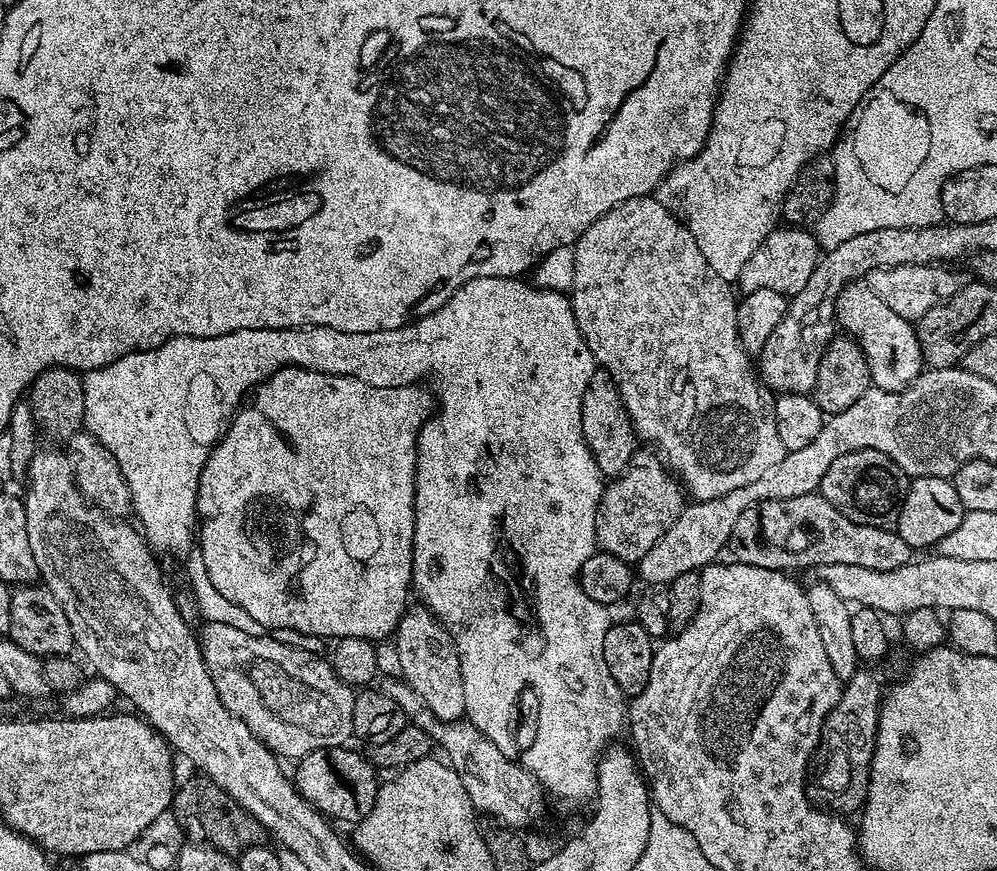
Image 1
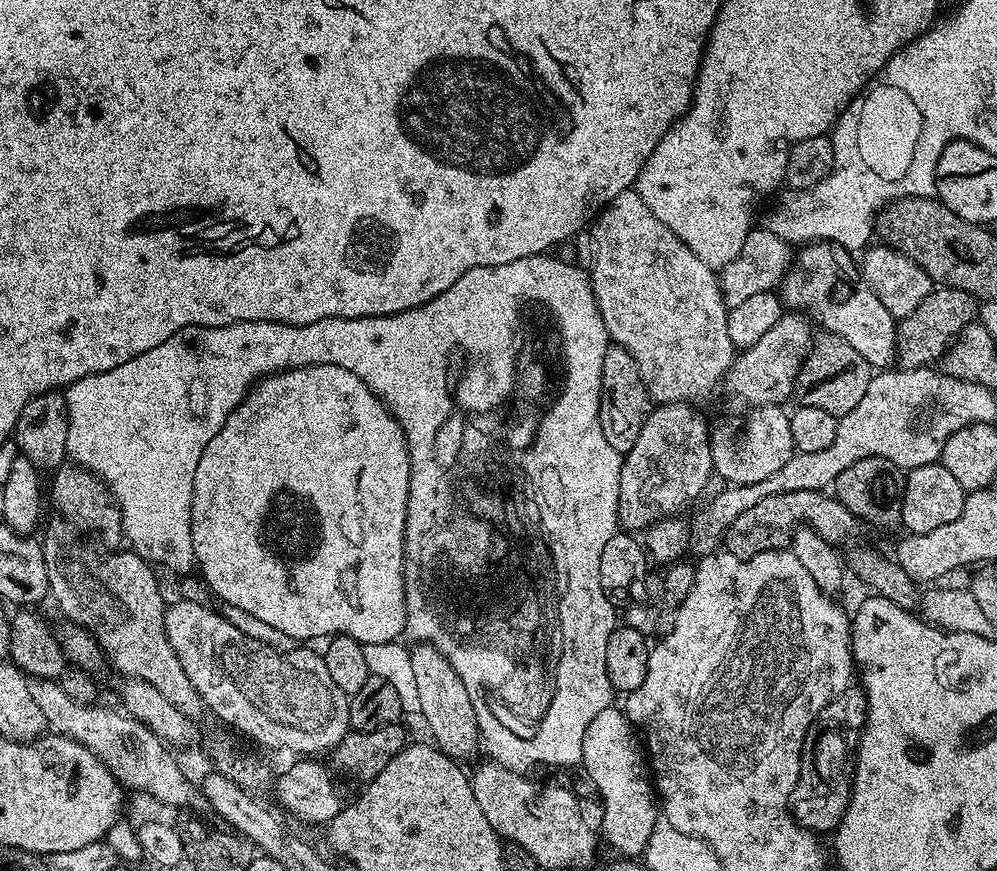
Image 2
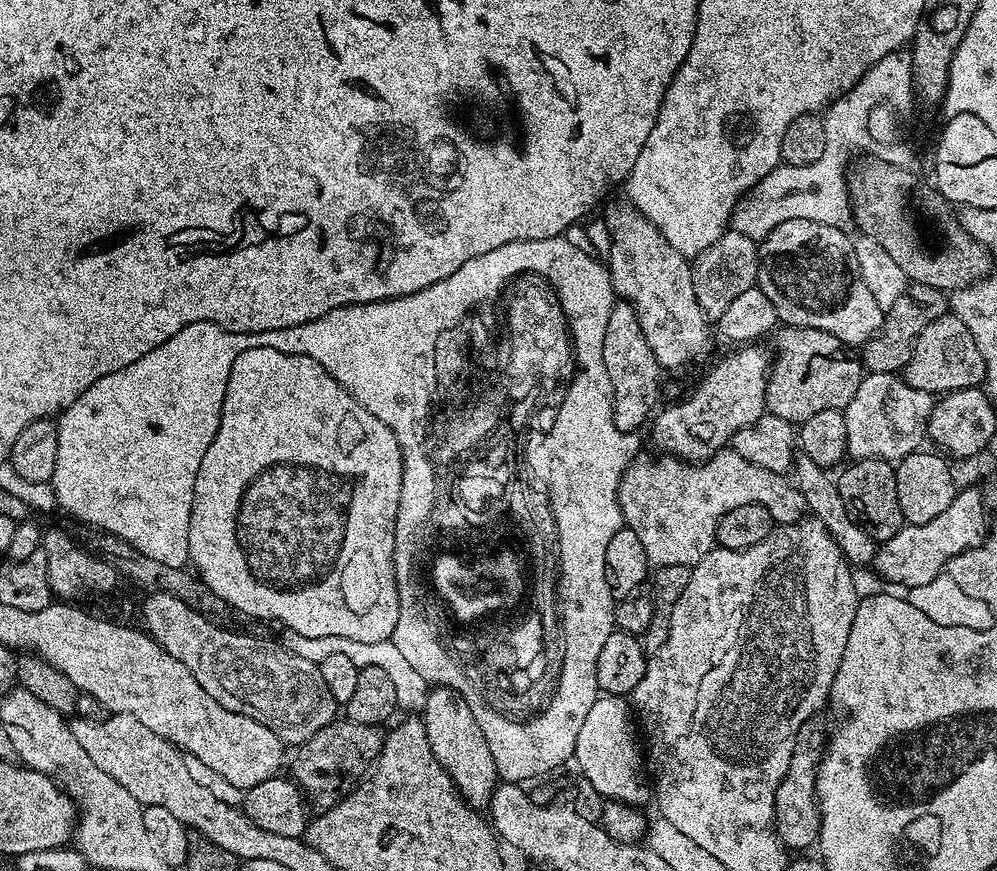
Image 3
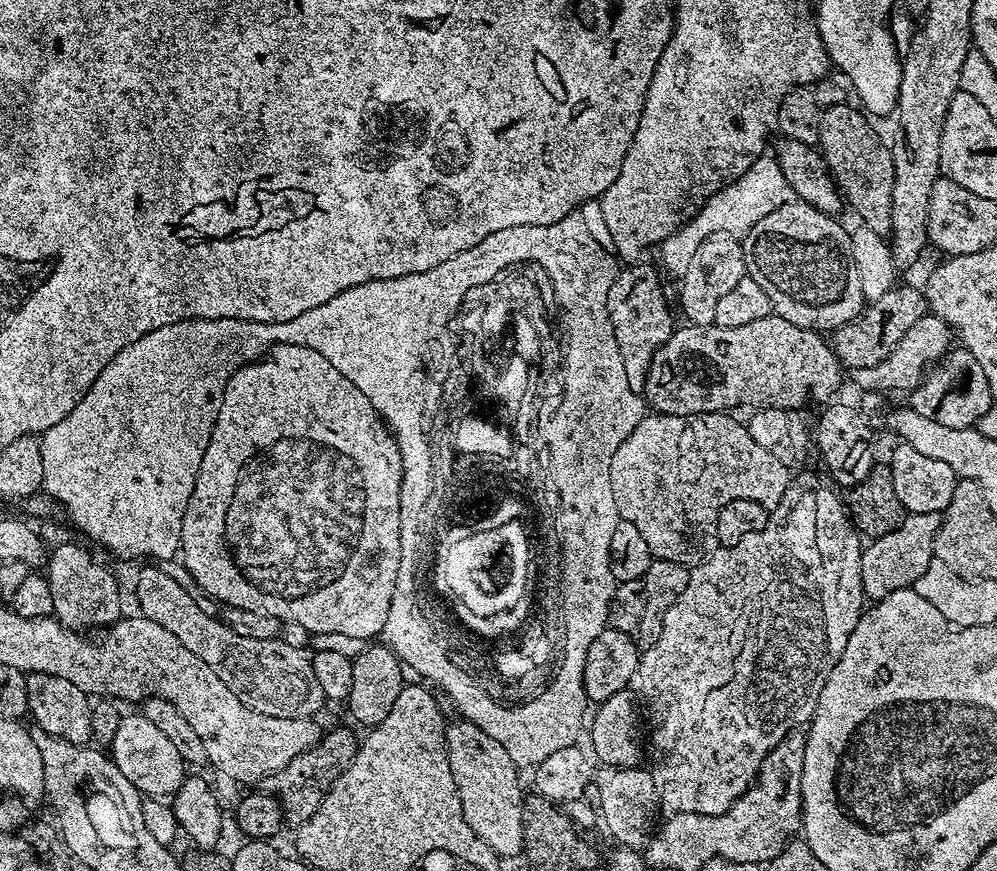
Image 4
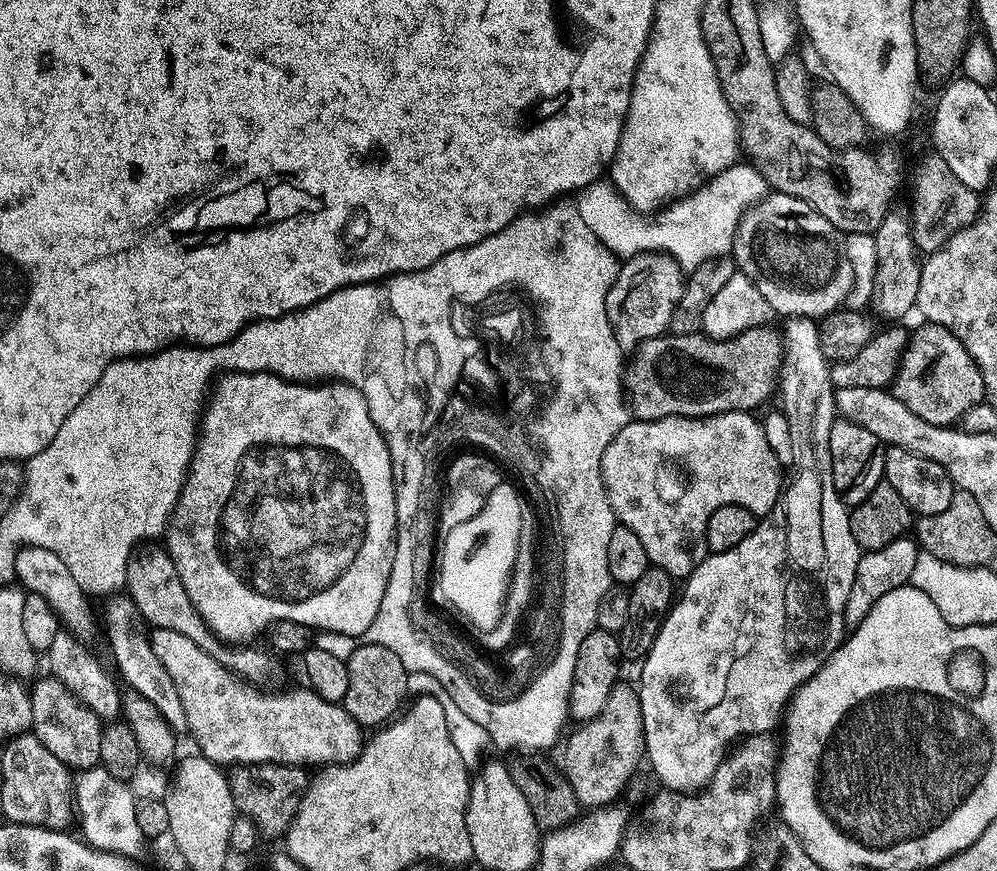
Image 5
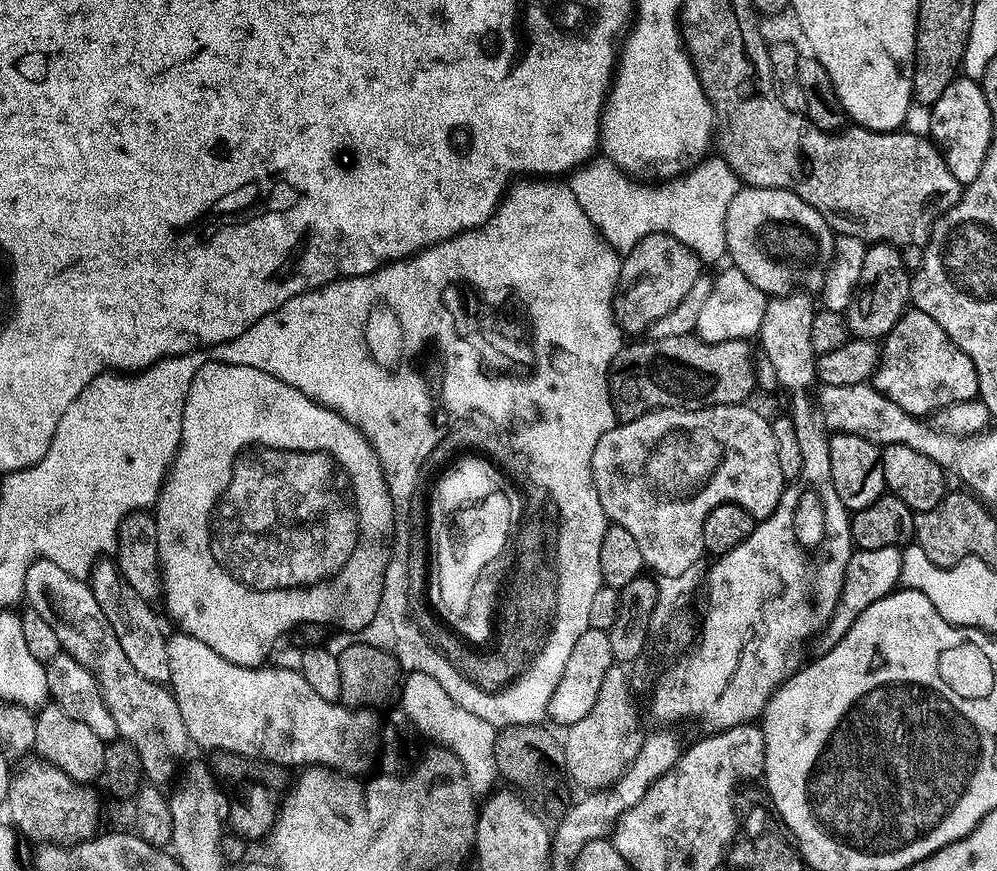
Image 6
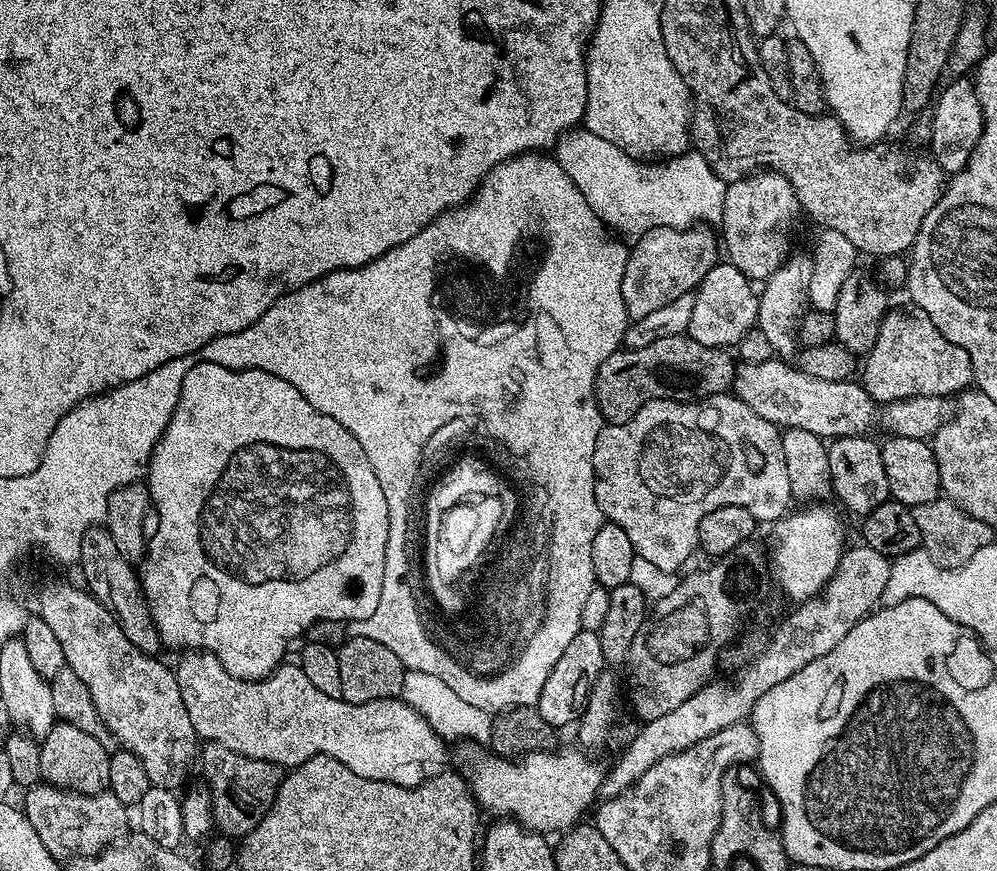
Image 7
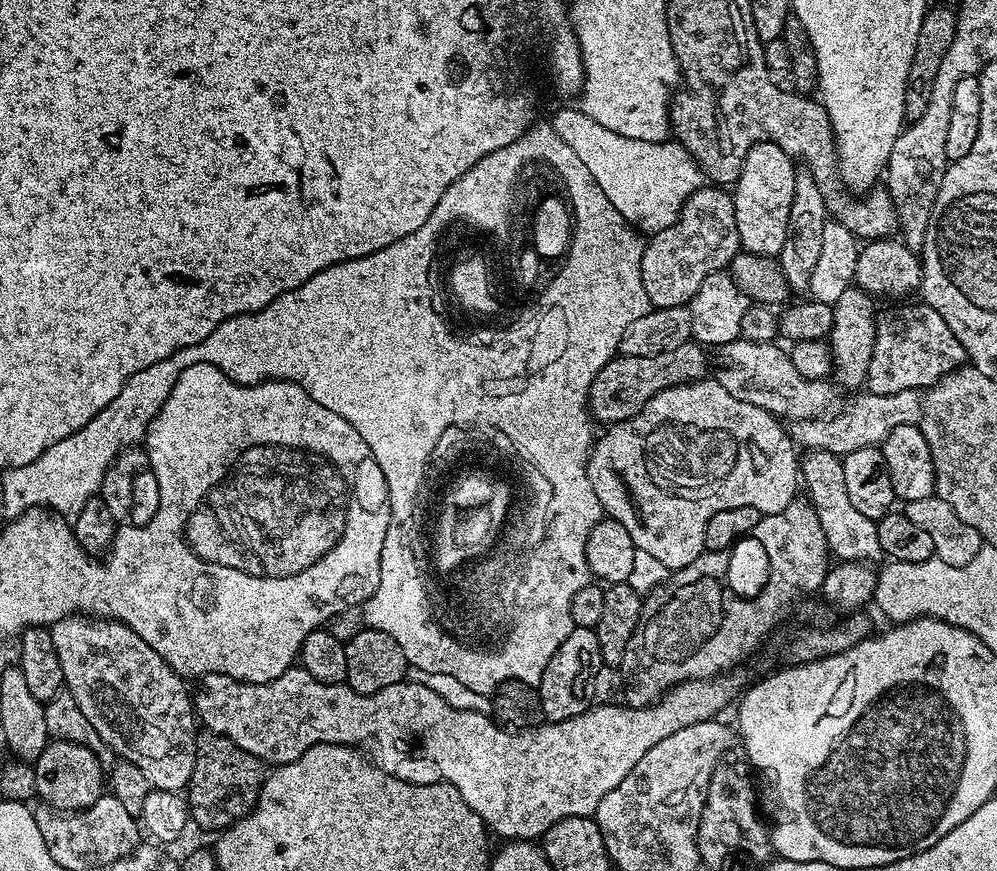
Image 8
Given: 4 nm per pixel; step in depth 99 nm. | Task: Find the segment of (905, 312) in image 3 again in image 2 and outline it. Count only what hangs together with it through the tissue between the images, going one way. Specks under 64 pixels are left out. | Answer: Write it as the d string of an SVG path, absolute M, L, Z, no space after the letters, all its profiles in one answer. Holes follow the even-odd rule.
M943 286L933 287L932 292L910 315L903 317L896 326L896 354L900 368L926 368L935 365L956 341L956 335L978 316L976 297L966 290Z

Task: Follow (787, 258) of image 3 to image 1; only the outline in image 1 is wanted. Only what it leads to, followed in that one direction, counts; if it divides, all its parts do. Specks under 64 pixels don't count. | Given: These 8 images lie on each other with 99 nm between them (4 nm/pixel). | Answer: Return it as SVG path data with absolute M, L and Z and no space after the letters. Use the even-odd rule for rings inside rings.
M853 282L841 290L836 299L836 322L862 350L868 375L875 387L887 392L901 392L925 371L915 323L902 318L902 314L894 314L894 310L890 310L890 306L886 306L886 302L882 302L882 298L878 298L867 283Z

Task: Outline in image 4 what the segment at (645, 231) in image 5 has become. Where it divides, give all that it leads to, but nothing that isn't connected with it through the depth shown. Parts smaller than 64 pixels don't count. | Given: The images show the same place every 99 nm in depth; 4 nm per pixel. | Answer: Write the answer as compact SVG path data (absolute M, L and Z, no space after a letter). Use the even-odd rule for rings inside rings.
M762 155L750 166L750 170L746 170L746 174L731 180L715 192L687 224L658 245L660 260L673 278L684 276L690 266L690 258L694 258L698 246L702 246L706 238L712 234L730 234L743 238L751 228L758 226L758 222L762 222L762 218L766 218L766 214L774 214L774 210L793 203L793 200L792 187L786 182L775 155Z

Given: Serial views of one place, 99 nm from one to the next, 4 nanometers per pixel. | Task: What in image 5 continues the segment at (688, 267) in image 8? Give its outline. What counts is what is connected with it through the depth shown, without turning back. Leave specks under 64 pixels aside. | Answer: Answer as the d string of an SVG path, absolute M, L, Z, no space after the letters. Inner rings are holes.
M659 252L630 256L619 265L604 305L621 352L631 354L642 342L669 331L672 315L684 293L685 279L685 273L672 258Z

